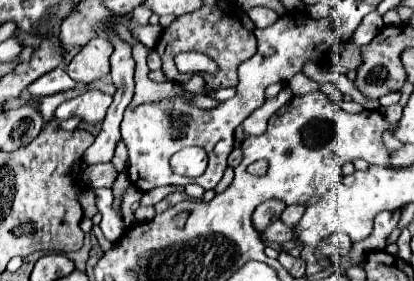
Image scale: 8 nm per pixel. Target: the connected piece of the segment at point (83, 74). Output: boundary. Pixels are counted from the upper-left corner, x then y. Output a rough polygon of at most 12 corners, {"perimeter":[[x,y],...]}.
{"perimeter":[[92,38],[66,72],[82,84],[106,78],[112,44]]}

